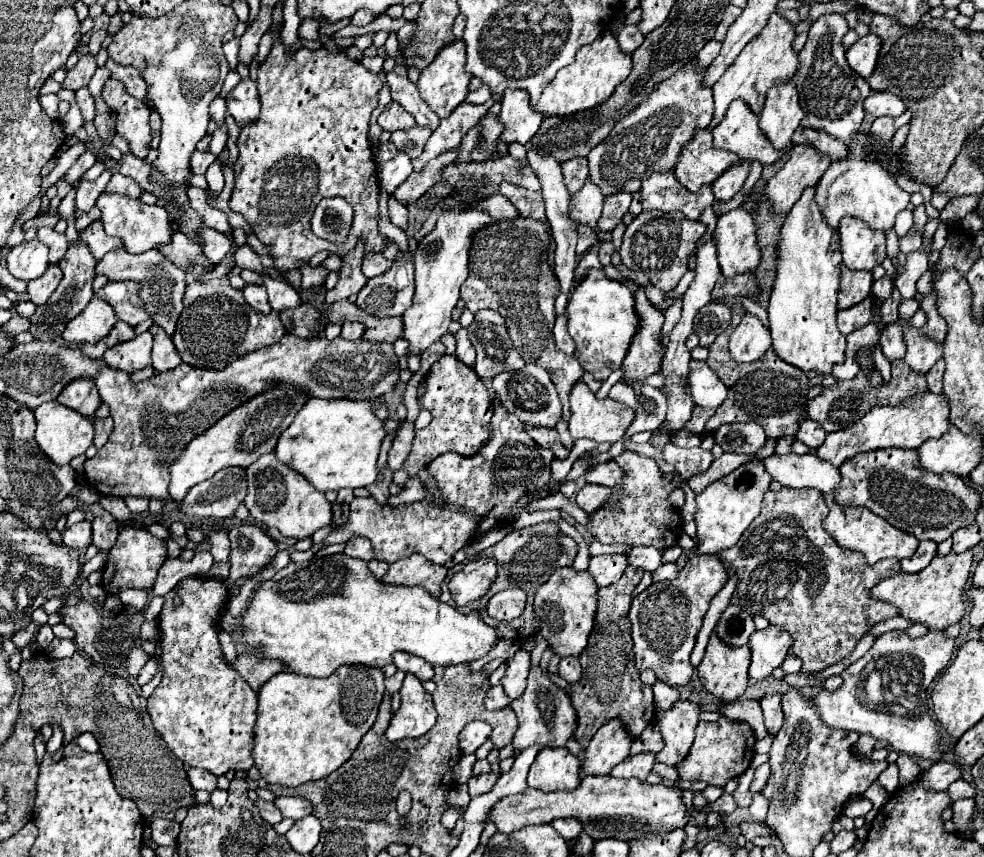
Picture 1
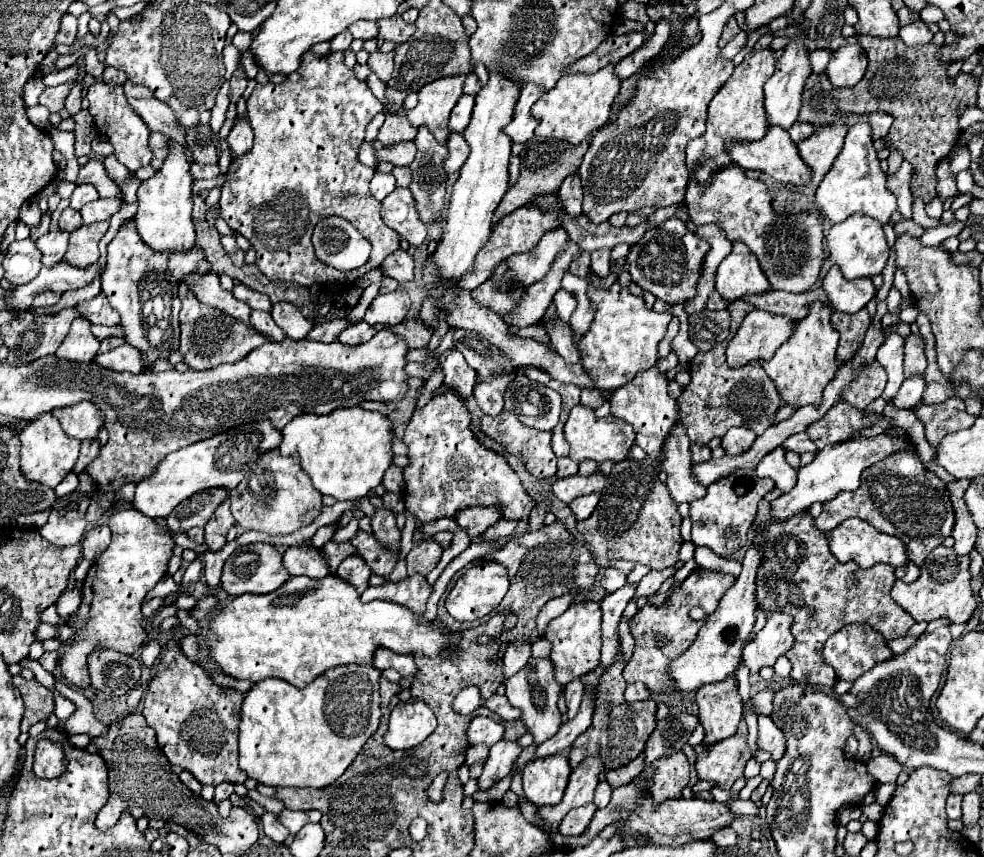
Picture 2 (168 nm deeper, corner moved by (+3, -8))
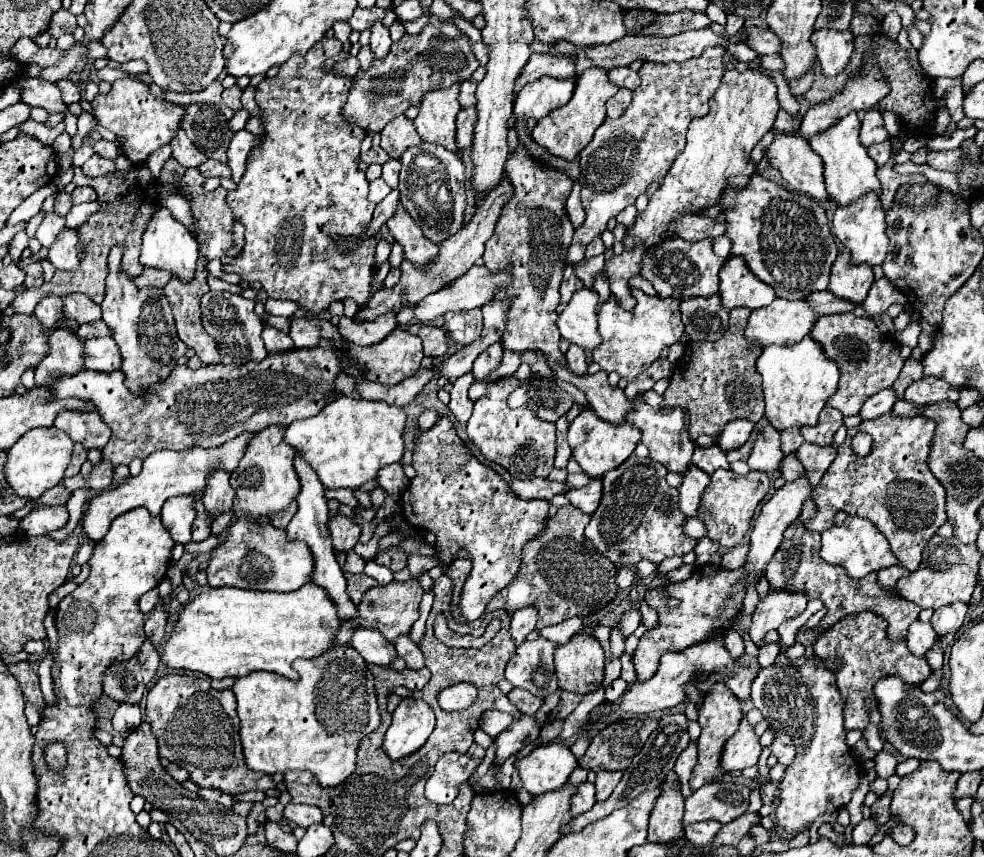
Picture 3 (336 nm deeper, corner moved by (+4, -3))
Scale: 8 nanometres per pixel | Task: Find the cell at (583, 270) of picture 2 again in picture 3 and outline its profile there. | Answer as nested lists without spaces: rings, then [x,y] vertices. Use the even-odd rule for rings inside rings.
[[[568,265],[564,269],[564,279],[562,279],[562,285],[560,285],[560,301],[568,303],[570,297],[572,297],[572,293],[578,291],[578,289],[582,289],[582,281],[574,275],[574,267]]]

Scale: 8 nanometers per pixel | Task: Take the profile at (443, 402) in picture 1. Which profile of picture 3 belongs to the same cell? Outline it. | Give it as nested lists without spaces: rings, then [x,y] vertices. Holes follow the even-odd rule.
[[[442,417],[430,431],[418,435],[412,465],[416,469],[416,477],[410,481],[410,487],[402,493],[402,517],[406,519],[410,527],[426,529],[436,535],[436,553],[438,553],[440,565],[450,565],[456,559],[458,551],[468,553],[472,561],[472,571],[470,571],[470,577],[466,583],[466,595],[462,595],[460,607],[466,621],[474,621],[484,613],[494,593],[502,591],[518,575],[520,561],[522,561],[522,547],[524,543],[528,543],[530,539],[534,539],[536,535],[544,531],[550,503],[540,499],[524,501],[512,495],[508,491],[508,483],[502,481],[498,473],[478,463],[478,459],[468,451],[468,447],[456,435],[454,425],[446,417]]]

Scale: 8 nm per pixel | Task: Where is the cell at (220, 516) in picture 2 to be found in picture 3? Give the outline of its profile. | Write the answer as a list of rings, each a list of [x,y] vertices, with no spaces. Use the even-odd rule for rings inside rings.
[[[214,471],[208,475],[208,489],[204,489],[202,503],[206,505],[208,513],[220,515],[232,507],[234,491],[230,485],[230,473],[226,471]]]

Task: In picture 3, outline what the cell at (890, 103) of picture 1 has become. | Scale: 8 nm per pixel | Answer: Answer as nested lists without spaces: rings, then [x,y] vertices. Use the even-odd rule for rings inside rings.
[[[878,109],[866,111],[866,115],[862,119],[862,131],[860,131],[862,147],[870,147],[874,143],[882,143],[882,141],[888,141],[888,139],[890,139],[890,135],[884,129],[882,113]]]

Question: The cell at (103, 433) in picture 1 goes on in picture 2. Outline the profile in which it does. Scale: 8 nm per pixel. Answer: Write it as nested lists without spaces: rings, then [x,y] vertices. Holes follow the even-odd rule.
[[[85,440],[85,442],[81,442],[81,454],[79,454],[79,460],[77,460],[73,472],[75,474],[83,472],[87,468],[87,464],[91,464],[93,458],[99,454],[99,450],[101,450],[99,440]]]

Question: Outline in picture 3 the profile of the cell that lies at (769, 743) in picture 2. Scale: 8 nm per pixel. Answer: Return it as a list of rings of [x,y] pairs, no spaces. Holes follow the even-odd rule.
[[[782,733],[774,739],[774,743],[770,745],[770,749],[772,749],[772,755],[776,755],[776,759],[782,765],[792,763],[792,759],[796,757],[796,747],[794,747],[792,739],[788,735],[782,735]]]

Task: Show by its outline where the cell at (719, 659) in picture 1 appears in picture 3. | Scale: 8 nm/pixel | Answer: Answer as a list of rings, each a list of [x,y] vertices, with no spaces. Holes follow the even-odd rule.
[[[716,683],[710,693],[704,699],[704,705],[698,711],[698,723],[702,727],[700,739],[698,739],[698,763],[692,771],[690,777],[690,787],[692,791],[700,789],[702,785],[714,783],[718,777],[722,777],[724,773],[720,771],[720,751],[724,749],[724,743],[738,731],[738,725],[742,721],[742,711],[740,711],[740,701],[728,691],[728,687],[724,687],[724,683]]]

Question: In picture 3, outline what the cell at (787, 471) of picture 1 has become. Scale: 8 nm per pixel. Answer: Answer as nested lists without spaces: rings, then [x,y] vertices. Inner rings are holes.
[[[766,425],[752,445],[748,467],[754,471],[778,473],[782,459],[784,453],[780,451],[780,435],[772,425]]]

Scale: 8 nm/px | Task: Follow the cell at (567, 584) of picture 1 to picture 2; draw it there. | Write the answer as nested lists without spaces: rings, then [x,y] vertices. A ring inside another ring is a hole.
[[[595,600],[575,602],[567,608],[565,614],[557,616],[547,624],[545,638],[553,644],[551,660],[555,664],[555,676],[559,684],[567,684],[573,678],[579,678],[599,664],[601,654],[601,608]]]

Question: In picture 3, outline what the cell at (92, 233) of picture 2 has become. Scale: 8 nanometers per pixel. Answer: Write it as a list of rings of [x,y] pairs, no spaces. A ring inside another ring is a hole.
[[[64,229],[56,243],[48,249],[48,261],[56,269],[74,269],[80,265],[80,255],[78,255],[78,229]]]

